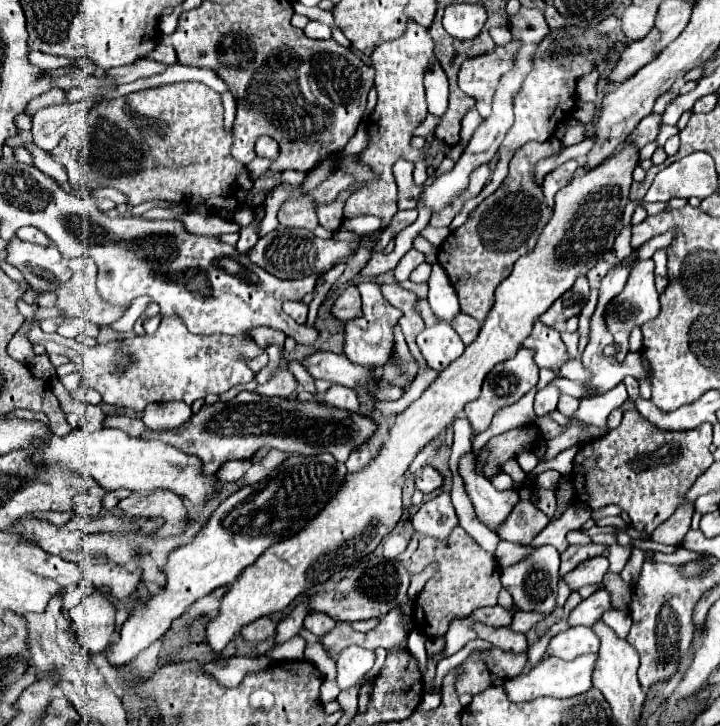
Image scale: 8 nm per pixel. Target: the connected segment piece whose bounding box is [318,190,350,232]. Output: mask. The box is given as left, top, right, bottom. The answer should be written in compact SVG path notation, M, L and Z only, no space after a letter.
M344 190L338 200L334 204L328 204L328 206L320 206L318 208L318 220L320 220L320 226L324 226L326 230L330 232L336 232L342 224L342 206L344 206L344 200L350 196L350 190Z

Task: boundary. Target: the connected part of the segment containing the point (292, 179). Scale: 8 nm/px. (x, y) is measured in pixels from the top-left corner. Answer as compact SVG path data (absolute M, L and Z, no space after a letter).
M288 170L282 174L277 184L289 181L290 184L298 185L304 181L306 176L307 174L304 172Z

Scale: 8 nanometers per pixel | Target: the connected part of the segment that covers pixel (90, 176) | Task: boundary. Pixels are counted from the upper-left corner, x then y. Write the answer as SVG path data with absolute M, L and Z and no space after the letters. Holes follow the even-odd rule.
M198 82L162 84L120 98L102 100L94 104L88 114L88 130L88 144L78 154L66 154L60 158L74 188L116 188L132 206L142 202L190 202L194 206L204 204L218 210L238 210L254 194L254 182L248 168L230 154L232 130L224 128L220 96ZM130 146L136 154L130 154Z

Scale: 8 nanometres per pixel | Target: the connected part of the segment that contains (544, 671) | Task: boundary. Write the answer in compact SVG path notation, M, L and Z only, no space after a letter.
M586 654L586 656L578 656L574 660L558 660L554 656L542 660L538 666L534 666L528 674L520 674L512 680L504 682L504 688L508 692L508 698L512 702L526 702L526 700L534 700L540 696L552 696L552 698L572 698L578 696L582 692L588 692L592 688L592 672L594 672L594 664L598 660L598 654Z

